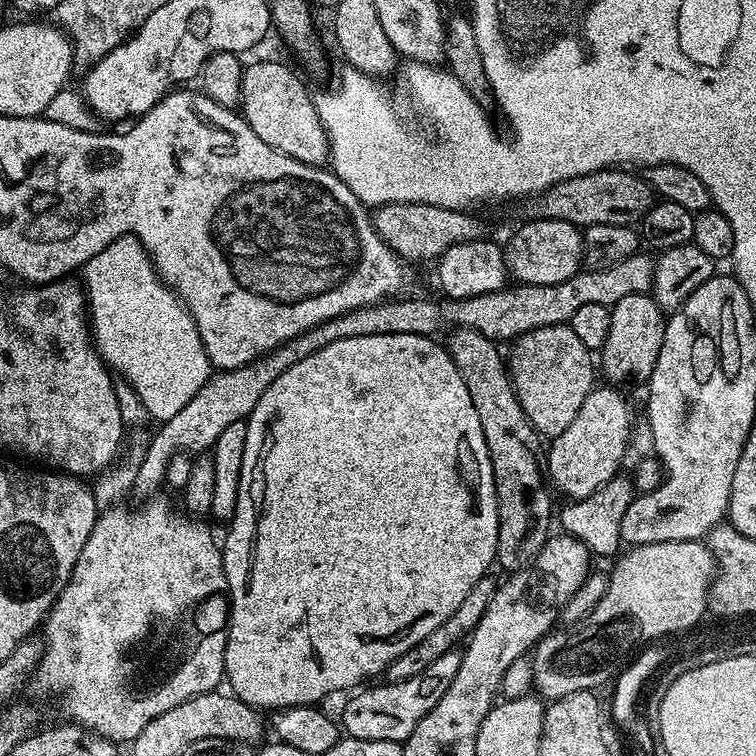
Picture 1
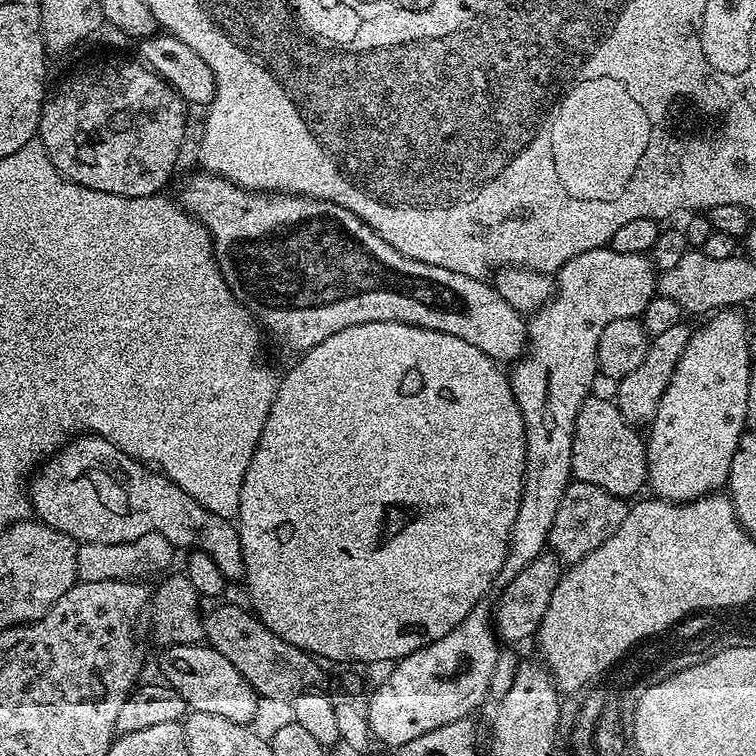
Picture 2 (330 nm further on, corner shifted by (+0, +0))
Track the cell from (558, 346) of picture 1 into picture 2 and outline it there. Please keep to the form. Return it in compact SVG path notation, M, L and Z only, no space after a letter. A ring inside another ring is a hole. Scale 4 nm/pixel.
M597 394L589 395L584 401L584 405L578 410L576 419L576 433L572 443L572 474L573 477L590 486L598 486L606 490L612 496L621 498L635 497L641 487L642 489L648 483L648 450L646 440L637 429L626 422L626 418L616 408L611 399L603 400Z

